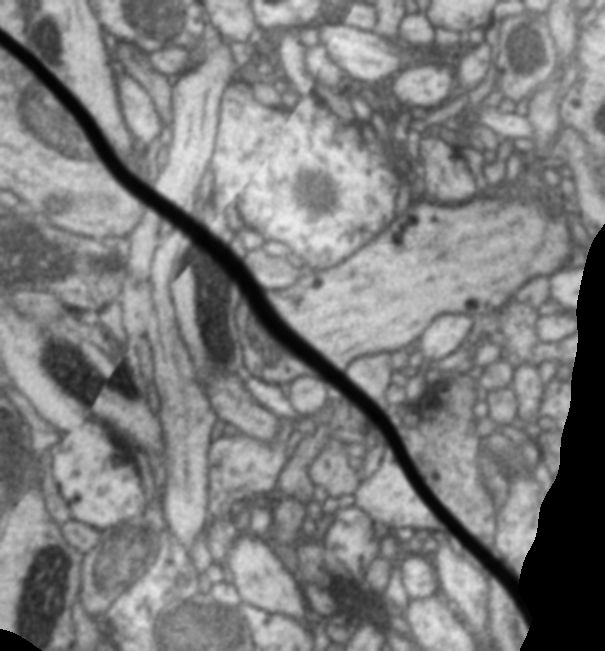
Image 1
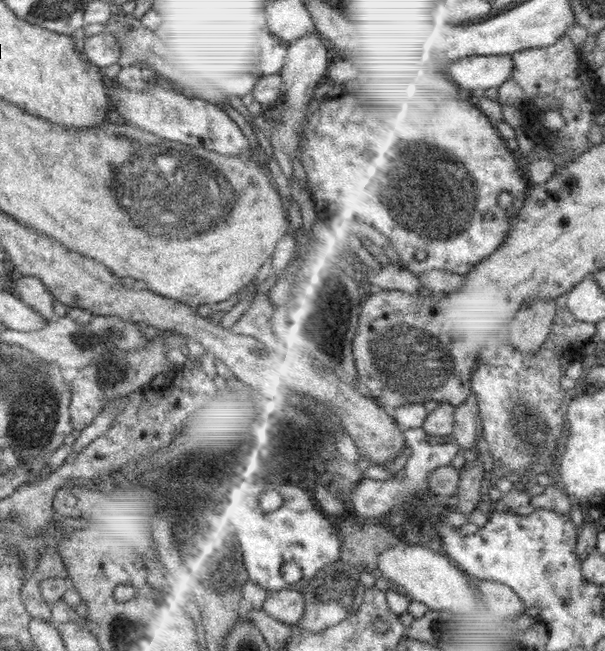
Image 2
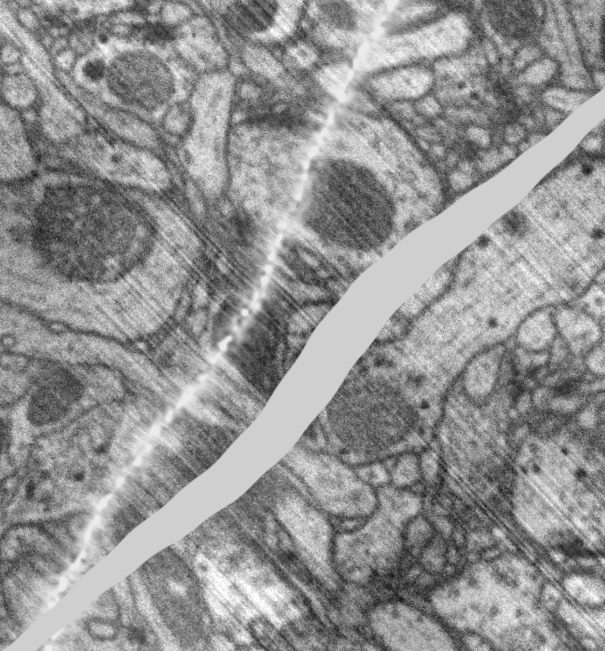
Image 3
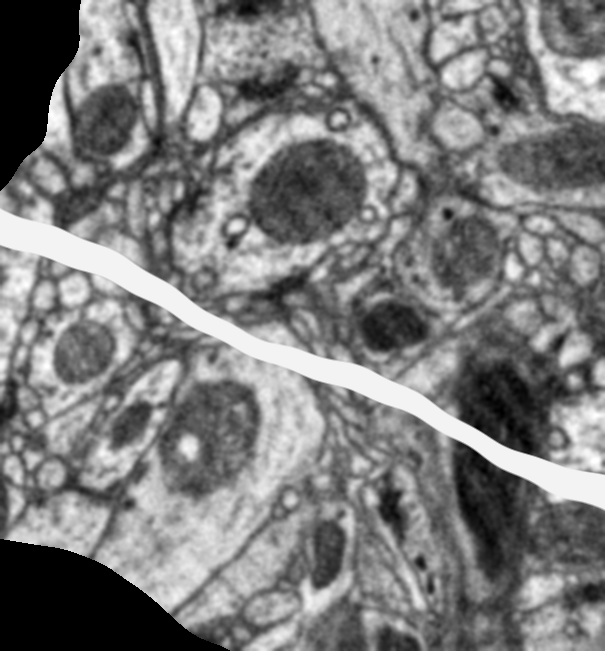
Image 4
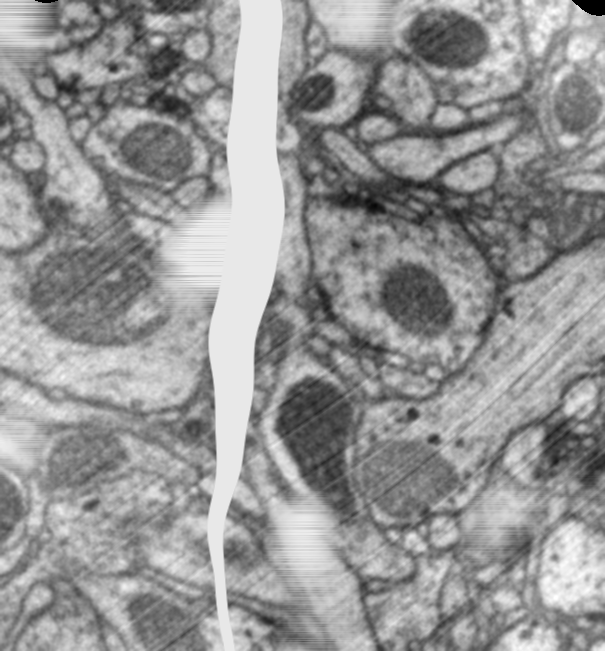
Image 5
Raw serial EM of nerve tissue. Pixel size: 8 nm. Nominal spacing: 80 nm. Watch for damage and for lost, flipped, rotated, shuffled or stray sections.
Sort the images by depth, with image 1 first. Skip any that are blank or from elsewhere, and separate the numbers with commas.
1, 5, 3, 2, 4

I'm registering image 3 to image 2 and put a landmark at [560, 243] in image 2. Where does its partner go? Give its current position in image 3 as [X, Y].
[507, 281]

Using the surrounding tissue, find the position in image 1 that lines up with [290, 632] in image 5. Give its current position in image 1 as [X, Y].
[132, 456]

